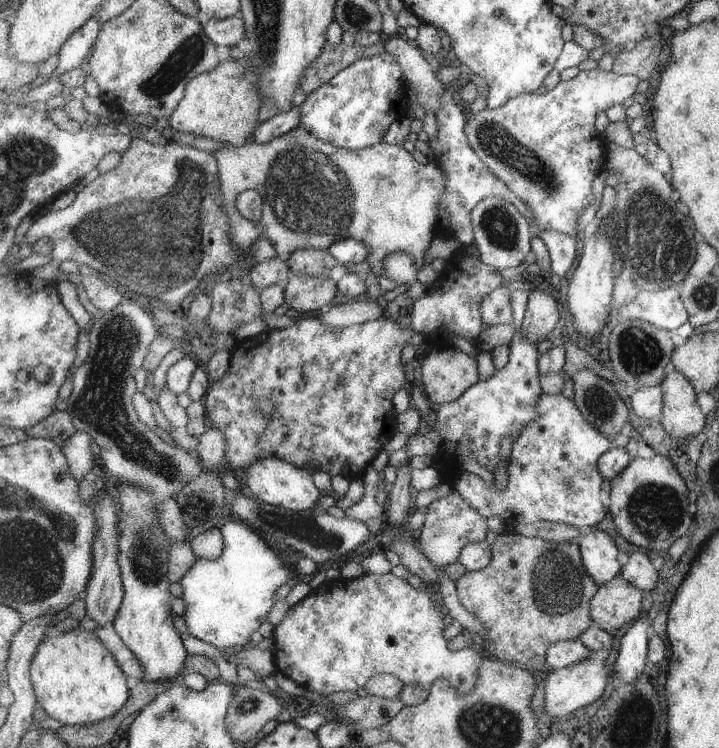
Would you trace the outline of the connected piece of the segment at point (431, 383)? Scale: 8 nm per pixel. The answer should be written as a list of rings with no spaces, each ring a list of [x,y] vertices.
[[[456,347],[435,349],[420,365],[421,383],[433,405],[459,400],[480,380],[477,360]]]

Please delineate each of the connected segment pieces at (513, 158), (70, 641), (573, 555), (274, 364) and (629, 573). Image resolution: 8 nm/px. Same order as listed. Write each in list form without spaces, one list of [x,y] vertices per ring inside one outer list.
[[[596,66],[579,72],[573,79],[560,81],[549,92],[540,95],[523,93],[508,100],[502,107],[486,107],[474,115],[468,115],[466,133],[479,158],[534,210],[539,230],[553,229],[580,238],[577,218],[585,206],[594,203],[596,196],[593,194],[593,180],[601,171],[606,171],[605,141],[602,133],[595,128],[597,114],[605,112],[613,104],[622,105],[625,100],[633,97],[639,82],[639,77],[619,75]]]
[[[79,625],[64,633],[49,632],[34,656],[30,670],[38,707],[64,725],[90,725],[115,716],[131,694],[128,676],[118,660],[95,630]]]
[[[509,530],[504,534],[497,535],[495,542],[492,543],[492,554],[493,560],[491,560],[491,564],[489,564],[487,568],[478,571],[468,570],[467,574],[464,574],[464,576],[455,583],[459,601],[488,631],[489,644],[483,644],[483,646],[485,646],[483,651],[486,655],[507,663],[521,665],[527,670],[534,668],[535,670],[541,671],[541,675],[545,675],[550,670],[547,663],[547,650],[549,650],[553,644],[557,644],[557,642],[561,640],[578,640],[579,636],[594,624],[593,618],[591,618],[591,600],[593,600],[593,596],[599,592],[600,587],[587,572],[579,545],[571,542],[552,542],[539,539],[538,537],[527,537],[517,533],[515,530]]]
[[[386,313],[380,319],[353,325],[350,327],[332,327],[319,317],[313,315],[301,315],[290,327],[284,329],[269,329],[266,328],[256,337],[250,339],[242,339],[236,342],[235,348],[232,349],[232,359],[229,372],[225,378],[212,383],[210,391],[203,400],[203,408],[205,409],[205,418],[211,424],[217,427],[226,438],[226,460],[225,465],[228,469],[233,470],[237,474],[244,472],[247,466],[252,465],[259,459],[266,459],[268,456],[278,457],[286,460],[288,463],[298,465],[299,468],[304,468],[308,463],[315,461],[312,468],[317,471],[323,471],[331,477],[344,476],[347,478],[361,479],[367,466],[371,466],[371,461],[375,460],[375,456],[385,448],[385,444],[391,440],[392,434],[396,429],[398,414],[393,406],[393,394],[397,390],[401,390],[407,384],[407,374],[403,368],[403,348],[407,344],[411,344],[415,348],[416,355],[421,353],[420,344],[425,341],[426,336],[415,332],[410,326],[401,326],[397,322],[396,316],[392,313]]]
[[[631,552],[623,561],[621,576],[629,584],[645,592],[651,592],[659,584],[659,572],[655,570],[651,558],[643,552]]]

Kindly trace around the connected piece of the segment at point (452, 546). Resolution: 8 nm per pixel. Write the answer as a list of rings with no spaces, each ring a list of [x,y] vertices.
[[[450,491],[445,497],[433,501],[428,506],[424,525],[420,530],[417,543],[422,553],[437,566],[445,568],[456,563],[469,543],[482,543],[487,538],[488,522],[476,508],[473,508],[459,491]]]

